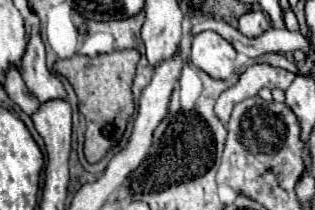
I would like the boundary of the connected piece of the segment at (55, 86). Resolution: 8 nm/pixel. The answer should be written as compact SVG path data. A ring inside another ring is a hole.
M40 34L28 36L28 48L22 58L20 74L28 90L40 100L66 100L66 90L62 82L46 68L46 52Z

